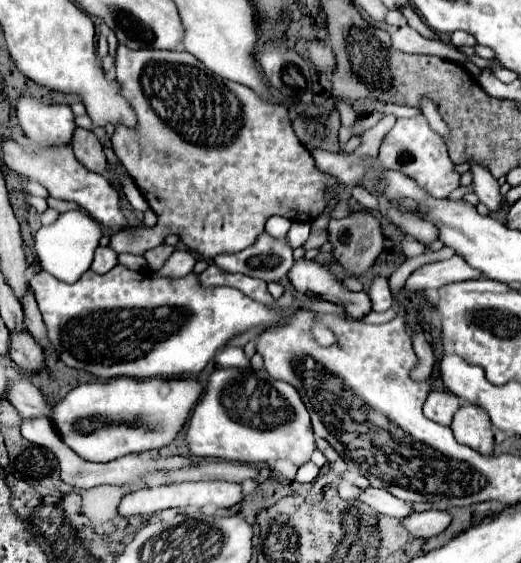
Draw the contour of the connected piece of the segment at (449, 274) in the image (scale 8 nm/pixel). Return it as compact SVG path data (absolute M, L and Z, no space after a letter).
M453 255L447 261L439 263L429 263L419 267L415 273L405 283L407 291L419 293L419 291L437 291L439 287L455 281L465 281L465 279L477 279L481 277L479 271L475 271L461 255Z

